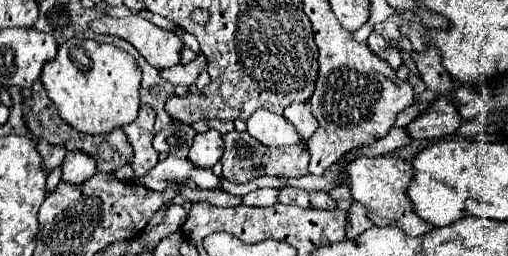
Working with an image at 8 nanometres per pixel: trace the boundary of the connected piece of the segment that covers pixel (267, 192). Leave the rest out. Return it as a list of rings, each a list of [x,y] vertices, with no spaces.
[[[256,189],[242,197],[242,205],[246,205],[246,207],[270,207],[274,203],[278,203],[276,189]]]

